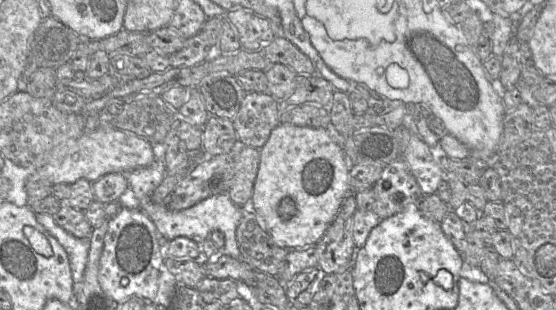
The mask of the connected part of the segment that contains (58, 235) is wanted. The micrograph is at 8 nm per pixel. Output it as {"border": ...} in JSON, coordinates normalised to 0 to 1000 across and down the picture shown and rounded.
{"border":[[[65,690],[68,719],[77,729],[115,800],[124,835],[131,906],[131,945],[142,945],[162,806],[162,768],[137,768],[104,729],[88,690]]]}

